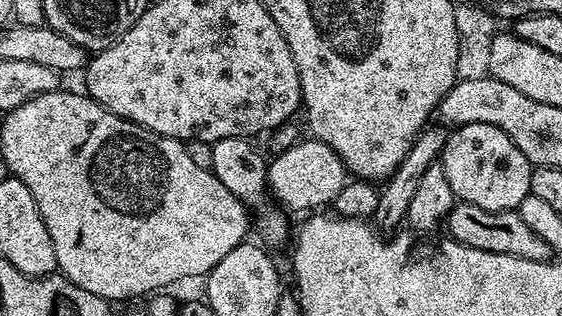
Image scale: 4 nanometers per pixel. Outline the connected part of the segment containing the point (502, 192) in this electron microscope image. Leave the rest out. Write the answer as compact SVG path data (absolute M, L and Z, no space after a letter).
M467 123L455 128L445 141L442 162L446 181L450 181L450 189L456 195L457 200L470 205L478 205L478 209L515 211L532 189L532 173L534 170L532 164L528 162L526 157L522 157L522 149L518 149L514 145L514 141L510 141L506 137L506 133L502 133L494 125Z

